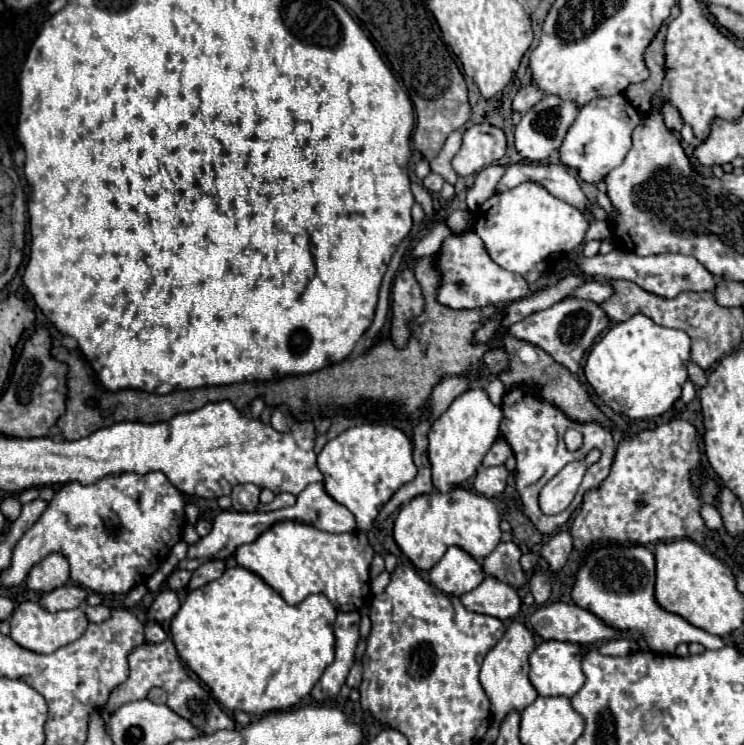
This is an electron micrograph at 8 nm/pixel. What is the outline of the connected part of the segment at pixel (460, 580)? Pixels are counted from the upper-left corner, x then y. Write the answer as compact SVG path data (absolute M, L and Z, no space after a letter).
M449 547L443 559L429 571L431 583L455 597L473 591L487 575L483 565L461 547Z

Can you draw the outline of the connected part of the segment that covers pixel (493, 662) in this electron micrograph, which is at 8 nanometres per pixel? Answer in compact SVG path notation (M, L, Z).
M513 621L507 627L501 641L495 647L491 647L489 653L485 655L485 661L481 665L481 685L485 687L491 699L491 713L495 721L503 721L503 717L507 715L507 709L521 711L537 699L537 691L529 681L529 655L533 653L533 649L535 649L533 631L527 625Z

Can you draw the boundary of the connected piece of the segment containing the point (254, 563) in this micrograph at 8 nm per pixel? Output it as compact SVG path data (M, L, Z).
M281 521L271 525L253 543L239 545L235 551L235 559L241 567L259 573L259 577L263 577L263 581L269 583L275 591L279 591L289 605L301 603L307 595L323 593L335 605L337 611L357 611L363 607L365 597L369 593L369 563L373 559L373 547L369 545L367 535L359 529L353 533L331 535L315 529L313 525L297 521Z

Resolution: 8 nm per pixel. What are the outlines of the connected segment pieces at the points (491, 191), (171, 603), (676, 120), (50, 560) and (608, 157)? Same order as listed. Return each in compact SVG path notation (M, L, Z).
M495 163L495 165L489 165L487 169L483 169L475 177L473 187L467 191L467 207L471 211L477 211L479 205L483 205L491 195L495 195L495 187L501 181L503 173L505 173L505 167Z
M165 589L165 591L159 591L157 597L153 599L153 603L147 611L147 617L157 623L167 623L179 611L179 607L181 607L179 595L171 589Z
M663 105L661 113L663 113L663 119L665 119L665 125L667 125L673 133L679 133L681 127L683 127L683 121L681 121L679 111L677 111L675 107L671 107L671 105Z
M51 553L41 559L27 575L27 587L37 593L47 593L69 581L69 563L61 553Z
M599 97L589 101L577 115L575 125L567 131L567 137L559 149L559 159L563 165L577 171L577 175L587 183L603 181L603 177L617 165L623 163L627 151L631 149L631 131L641 121L639 111L623 97Z

